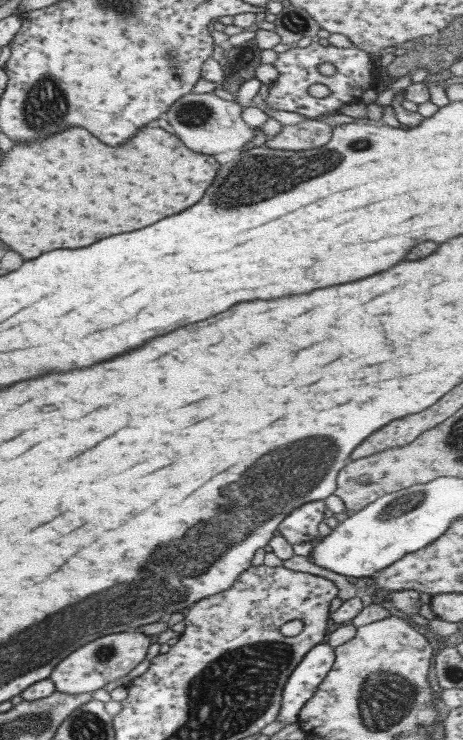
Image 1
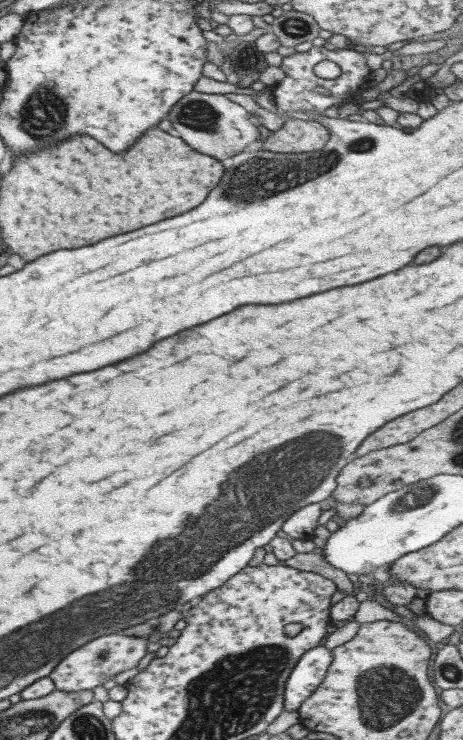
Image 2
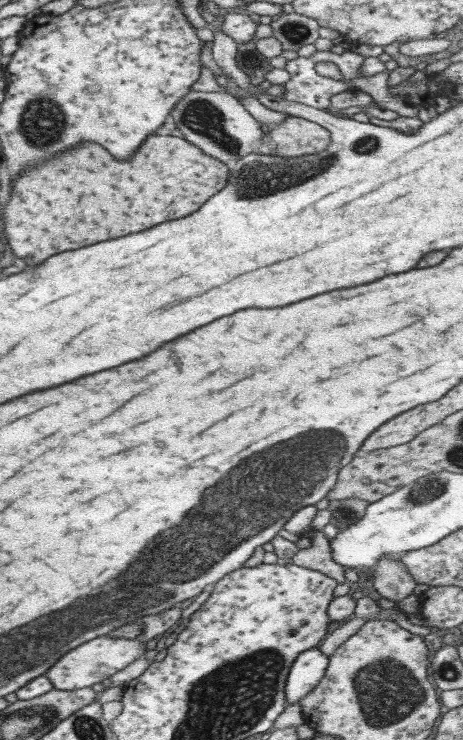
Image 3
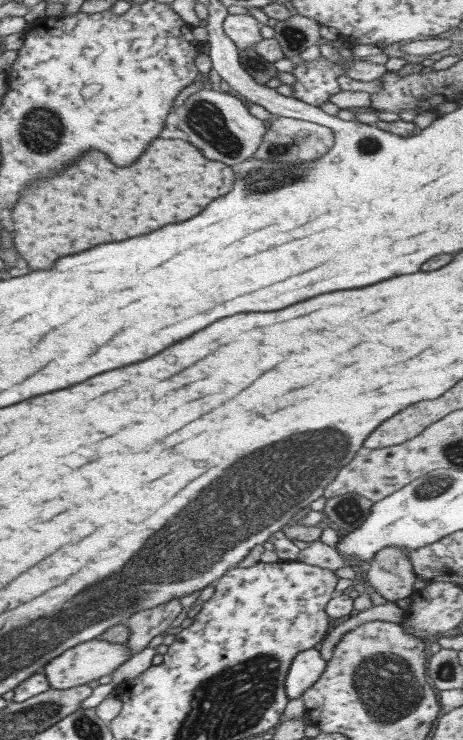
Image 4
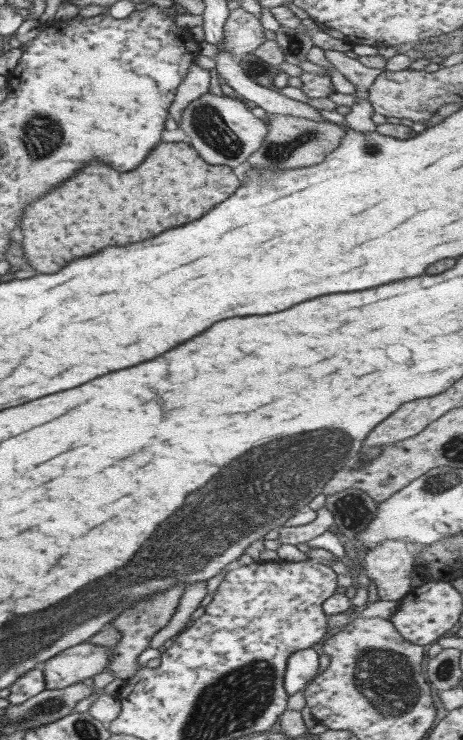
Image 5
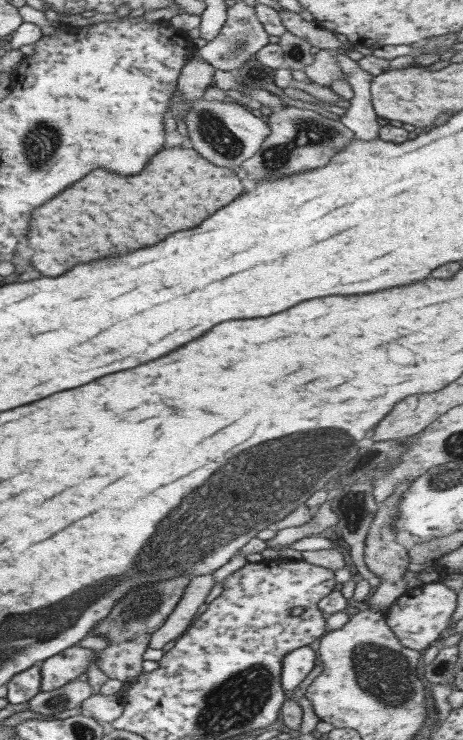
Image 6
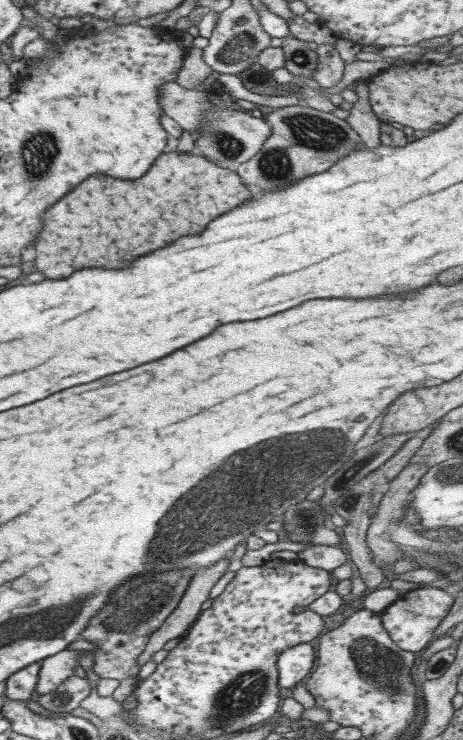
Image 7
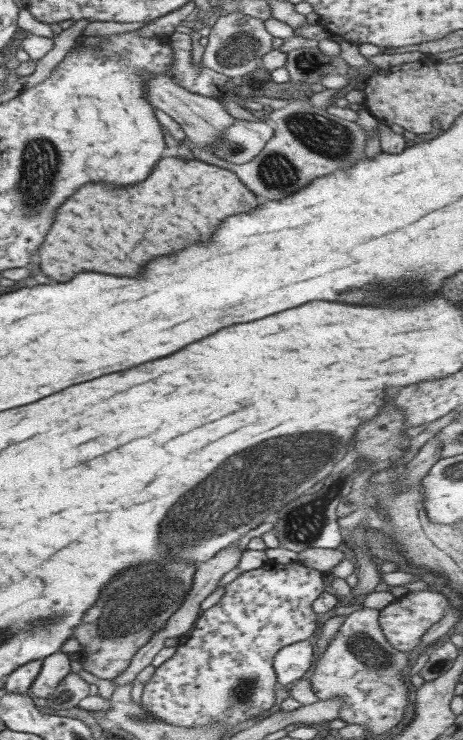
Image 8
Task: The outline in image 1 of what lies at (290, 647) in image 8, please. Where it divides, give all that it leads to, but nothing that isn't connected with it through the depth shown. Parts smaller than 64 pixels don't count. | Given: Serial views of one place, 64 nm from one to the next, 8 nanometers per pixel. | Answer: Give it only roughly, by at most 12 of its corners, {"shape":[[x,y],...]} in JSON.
{"shape":[[319,643],[295,665],[274,720],[296,722],[322,683],[334,648]]}

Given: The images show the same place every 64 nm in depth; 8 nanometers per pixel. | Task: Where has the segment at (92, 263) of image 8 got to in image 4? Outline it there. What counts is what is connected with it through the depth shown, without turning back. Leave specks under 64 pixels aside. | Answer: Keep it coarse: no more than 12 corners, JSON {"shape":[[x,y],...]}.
{"shape":[[155,138],[85,152],[10,210],[29,269],[181,222],[230,166]]}

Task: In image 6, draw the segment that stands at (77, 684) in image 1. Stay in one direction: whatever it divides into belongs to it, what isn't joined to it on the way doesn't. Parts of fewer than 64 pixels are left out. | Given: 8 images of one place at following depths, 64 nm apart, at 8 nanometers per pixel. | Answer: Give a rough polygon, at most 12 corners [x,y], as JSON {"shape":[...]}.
{"shape":[[70,646],[41,661],[40,691],[86,673],[93,650]]}

